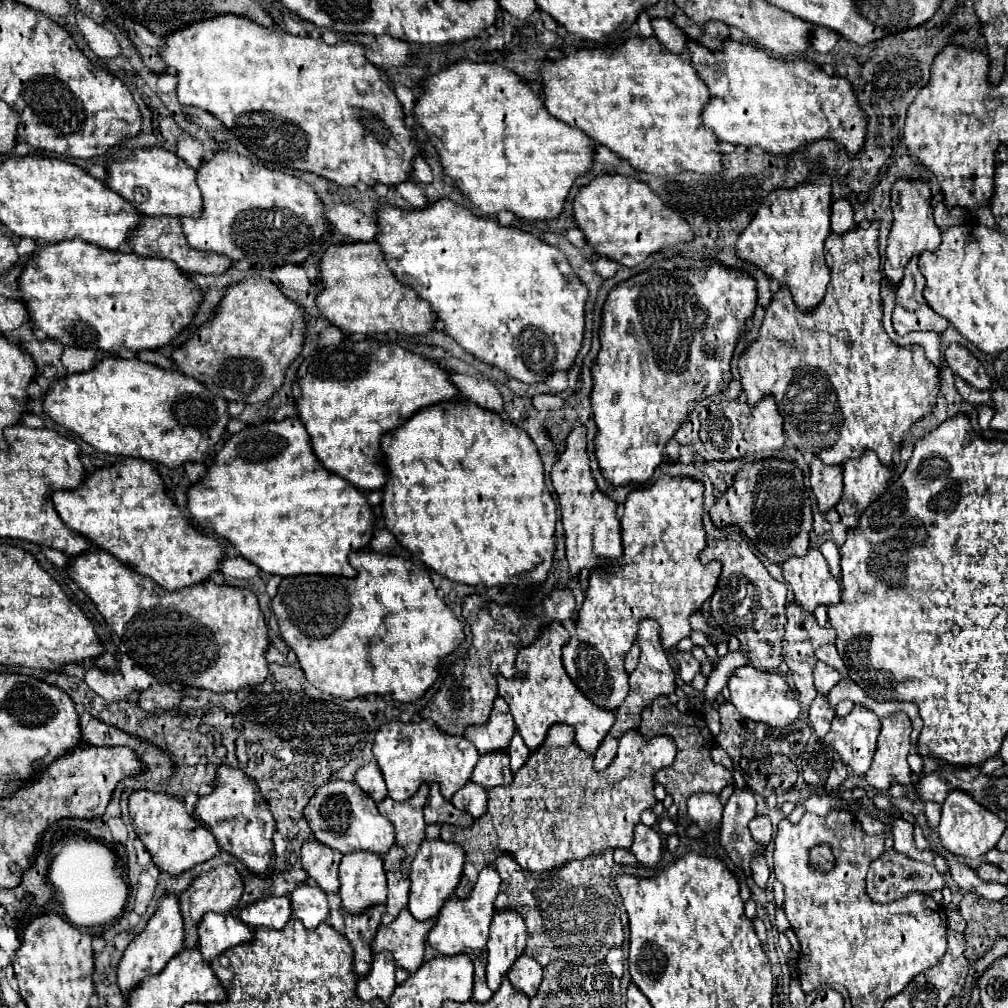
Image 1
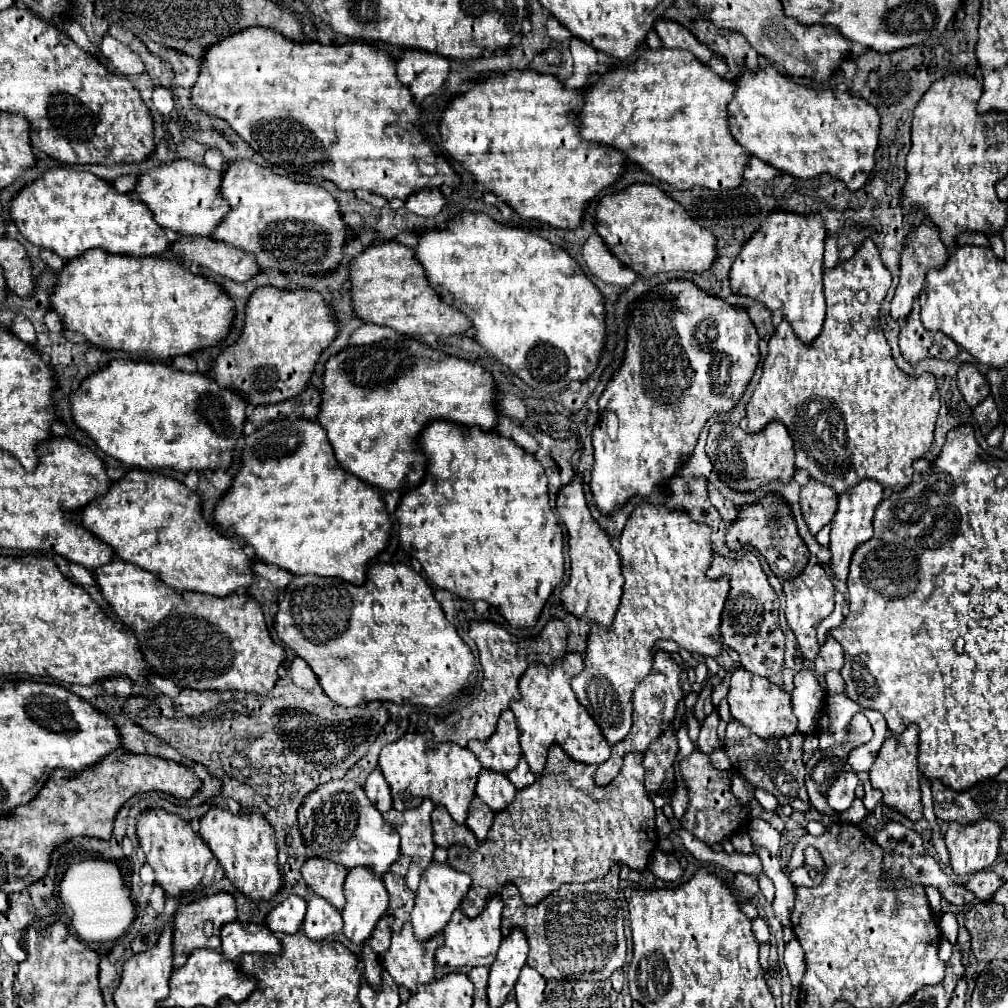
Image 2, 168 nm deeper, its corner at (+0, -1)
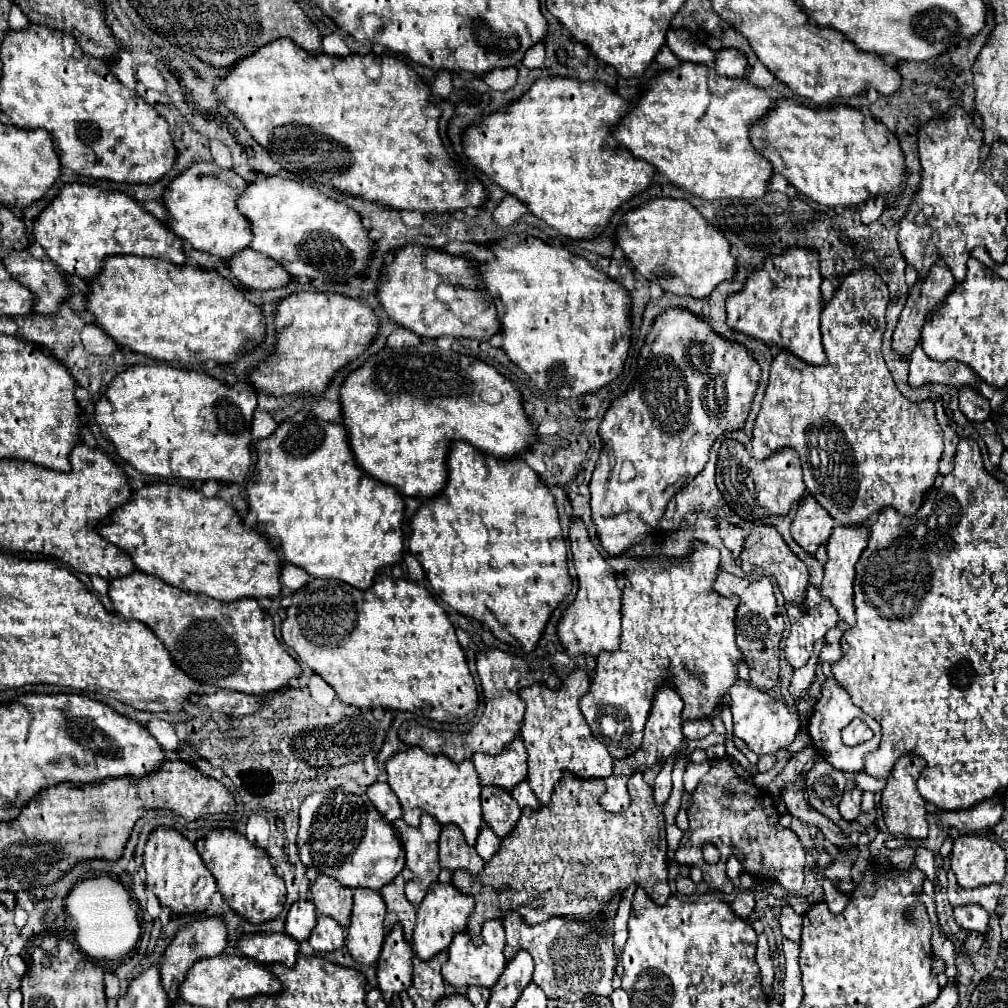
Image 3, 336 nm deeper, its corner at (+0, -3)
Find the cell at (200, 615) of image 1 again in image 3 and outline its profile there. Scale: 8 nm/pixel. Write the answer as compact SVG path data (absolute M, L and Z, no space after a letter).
M143 571L111 579L109 597L119 615L143 621L161 639L173 663L201 685L263 695L279 691L301 673L297 661L275 639L271 615L255 599L223 603L181 591Z

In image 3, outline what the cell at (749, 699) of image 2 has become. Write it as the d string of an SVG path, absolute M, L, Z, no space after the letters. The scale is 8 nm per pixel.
M737 681L729 691L729 705L733 713L735 729L733 733L747 743L747 747L757 755L775 755L781 747L789 747L799 731L799 713L795 707L771 697L769 693Z

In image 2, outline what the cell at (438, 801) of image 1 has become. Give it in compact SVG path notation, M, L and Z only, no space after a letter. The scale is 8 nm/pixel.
M435 807L433 815L433 839L437 847L449 849L451 845L463 845L467 849L477 849L479 841L475 839L475 835L465 827L465 825L455 825L453 817L443 809L443 807Z

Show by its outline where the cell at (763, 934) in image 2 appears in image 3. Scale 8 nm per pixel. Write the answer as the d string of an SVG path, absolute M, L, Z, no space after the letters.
M761 933L757 941L757 965L761 969L761 979L763 979L763 991L769 995L771 983L773 983L773 963L769 959L769 945L767 945L767 935Z

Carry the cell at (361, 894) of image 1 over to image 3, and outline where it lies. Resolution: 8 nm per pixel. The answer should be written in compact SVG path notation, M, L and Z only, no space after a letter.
M363 887L353 891L353 911L345 945L355 961L375 965L385 937L383 919L385 903L379 891L363 891Z

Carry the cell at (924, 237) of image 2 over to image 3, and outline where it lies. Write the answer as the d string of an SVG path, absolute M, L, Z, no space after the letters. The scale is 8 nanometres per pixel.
M937 259L927 277L919 277L915 281L915 285L909 289L905 307L893 333L893 347L899 355L907 357L913 351L927 315L953 289L953 285L955 279L943 259Z

